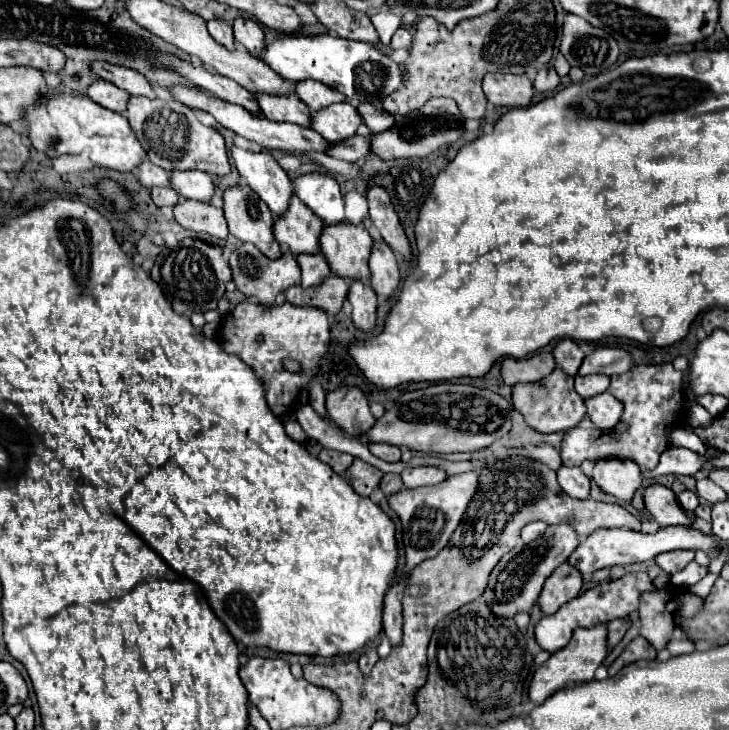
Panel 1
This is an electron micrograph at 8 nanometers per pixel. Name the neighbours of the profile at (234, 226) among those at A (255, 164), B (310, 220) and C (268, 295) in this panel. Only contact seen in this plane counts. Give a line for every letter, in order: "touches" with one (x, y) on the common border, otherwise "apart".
A: touches (258, 196)
B: touches (274, 235)
C: touches (261, 252)

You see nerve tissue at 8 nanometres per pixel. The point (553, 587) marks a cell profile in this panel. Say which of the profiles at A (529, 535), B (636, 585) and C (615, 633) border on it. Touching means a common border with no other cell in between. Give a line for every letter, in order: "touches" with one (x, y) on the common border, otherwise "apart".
A: apart
B: touches (561, 606)
C: apart

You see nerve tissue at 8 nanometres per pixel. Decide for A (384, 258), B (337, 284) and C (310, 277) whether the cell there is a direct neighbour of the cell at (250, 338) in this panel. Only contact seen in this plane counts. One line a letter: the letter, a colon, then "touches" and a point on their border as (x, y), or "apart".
A: apart
B: touches (309, 306)
C: apart

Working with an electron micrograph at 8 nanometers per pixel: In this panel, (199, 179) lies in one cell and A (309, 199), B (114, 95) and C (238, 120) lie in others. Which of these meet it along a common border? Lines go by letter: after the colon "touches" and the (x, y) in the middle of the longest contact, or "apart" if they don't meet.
A: apart
B: apart
C: apart

